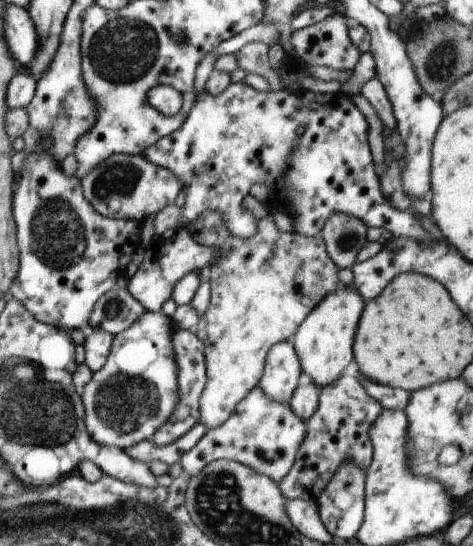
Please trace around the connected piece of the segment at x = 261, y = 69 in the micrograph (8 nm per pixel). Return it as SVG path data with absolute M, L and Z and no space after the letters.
M248 43L248 45L244 45L234 55L236 57L236 65L238 65L236 69L242 69L246 75L264 77L268 81L268 85L270 85L270 91L282 91L284 89L284 81L278 75L280 71L270 69L266 53L268 53L268 45L264 45L264 43Z

